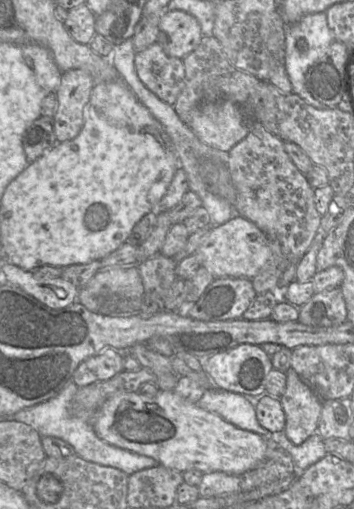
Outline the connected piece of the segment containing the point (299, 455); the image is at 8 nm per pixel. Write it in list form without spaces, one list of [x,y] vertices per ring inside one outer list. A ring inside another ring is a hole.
[[[284,431],[272,433],[269,441],[274,441],[291,455],[298,472],[306,470],[327,454],[324,439],[317,431],[300,445],[294,445]]]

